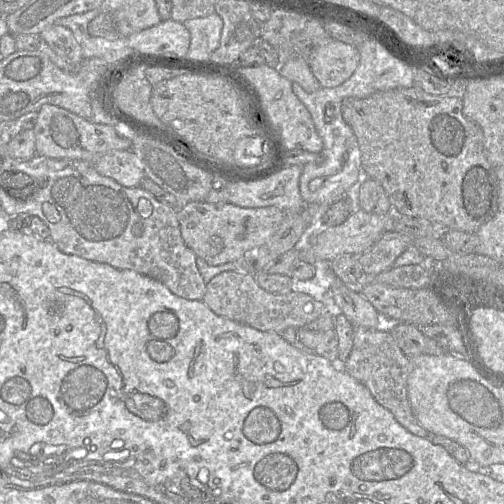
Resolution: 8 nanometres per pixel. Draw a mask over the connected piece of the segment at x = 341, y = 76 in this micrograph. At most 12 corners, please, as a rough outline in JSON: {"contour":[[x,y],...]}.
{"contour":[[336,40],[311,50],[308,60],[322,88],[355,72],[357,47]]}

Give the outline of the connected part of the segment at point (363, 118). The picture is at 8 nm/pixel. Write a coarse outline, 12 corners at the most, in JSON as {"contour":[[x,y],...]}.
{"contour":[[461,96],[346,98],[396,215],[476,233],[497,166]]}

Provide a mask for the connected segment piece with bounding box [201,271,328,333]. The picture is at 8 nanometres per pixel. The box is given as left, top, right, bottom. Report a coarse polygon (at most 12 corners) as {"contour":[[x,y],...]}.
{"contour":[[224,271],[201,300],[219,316],[276,333],[328,311],[306,293],[270,293]]}

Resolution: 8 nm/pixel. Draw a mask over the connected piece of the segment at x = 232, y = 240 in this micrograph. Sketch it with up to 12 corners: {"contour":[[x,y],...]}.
{"contour":[[194,201],[177,208],[184,243],[212,266],[264,245],[274,206]]}

